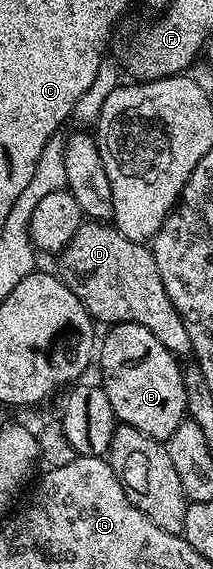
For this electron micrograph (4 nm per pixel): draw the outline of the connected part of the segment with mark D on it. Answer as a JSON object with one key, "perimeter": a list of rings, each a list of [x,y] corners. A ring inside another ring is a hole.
{"perimeter":[[[83,221],[76,229],[76,237],[60,252],[60,259],[61,279],[80,297],[91,319],[105,325],[135,323],[148,329],[175,357],[191,354],[188,329],[184,329],[180,313],[176,313],[168,293],[164,293],[160,269],[156,269],[153,250],[146,243],[124,237],[109,222]]]}

